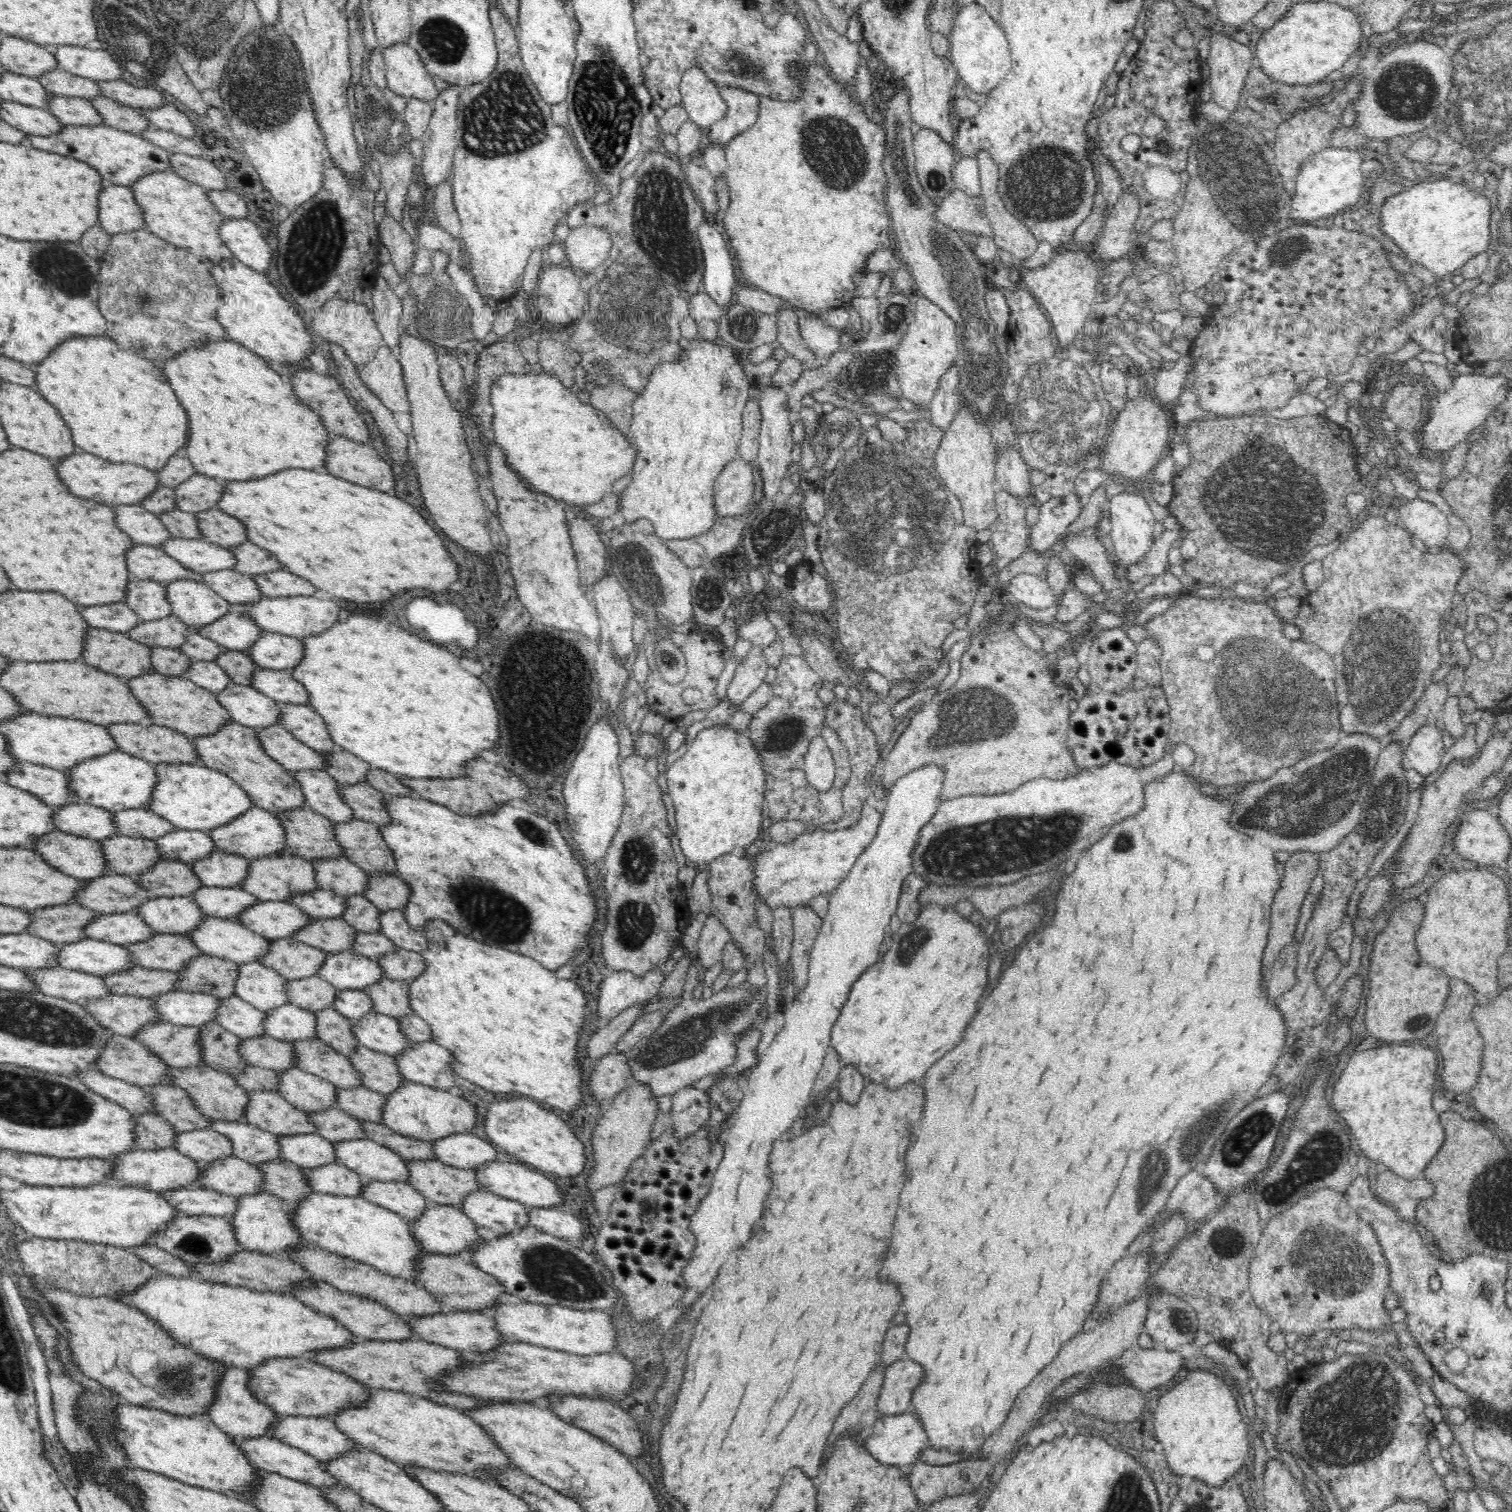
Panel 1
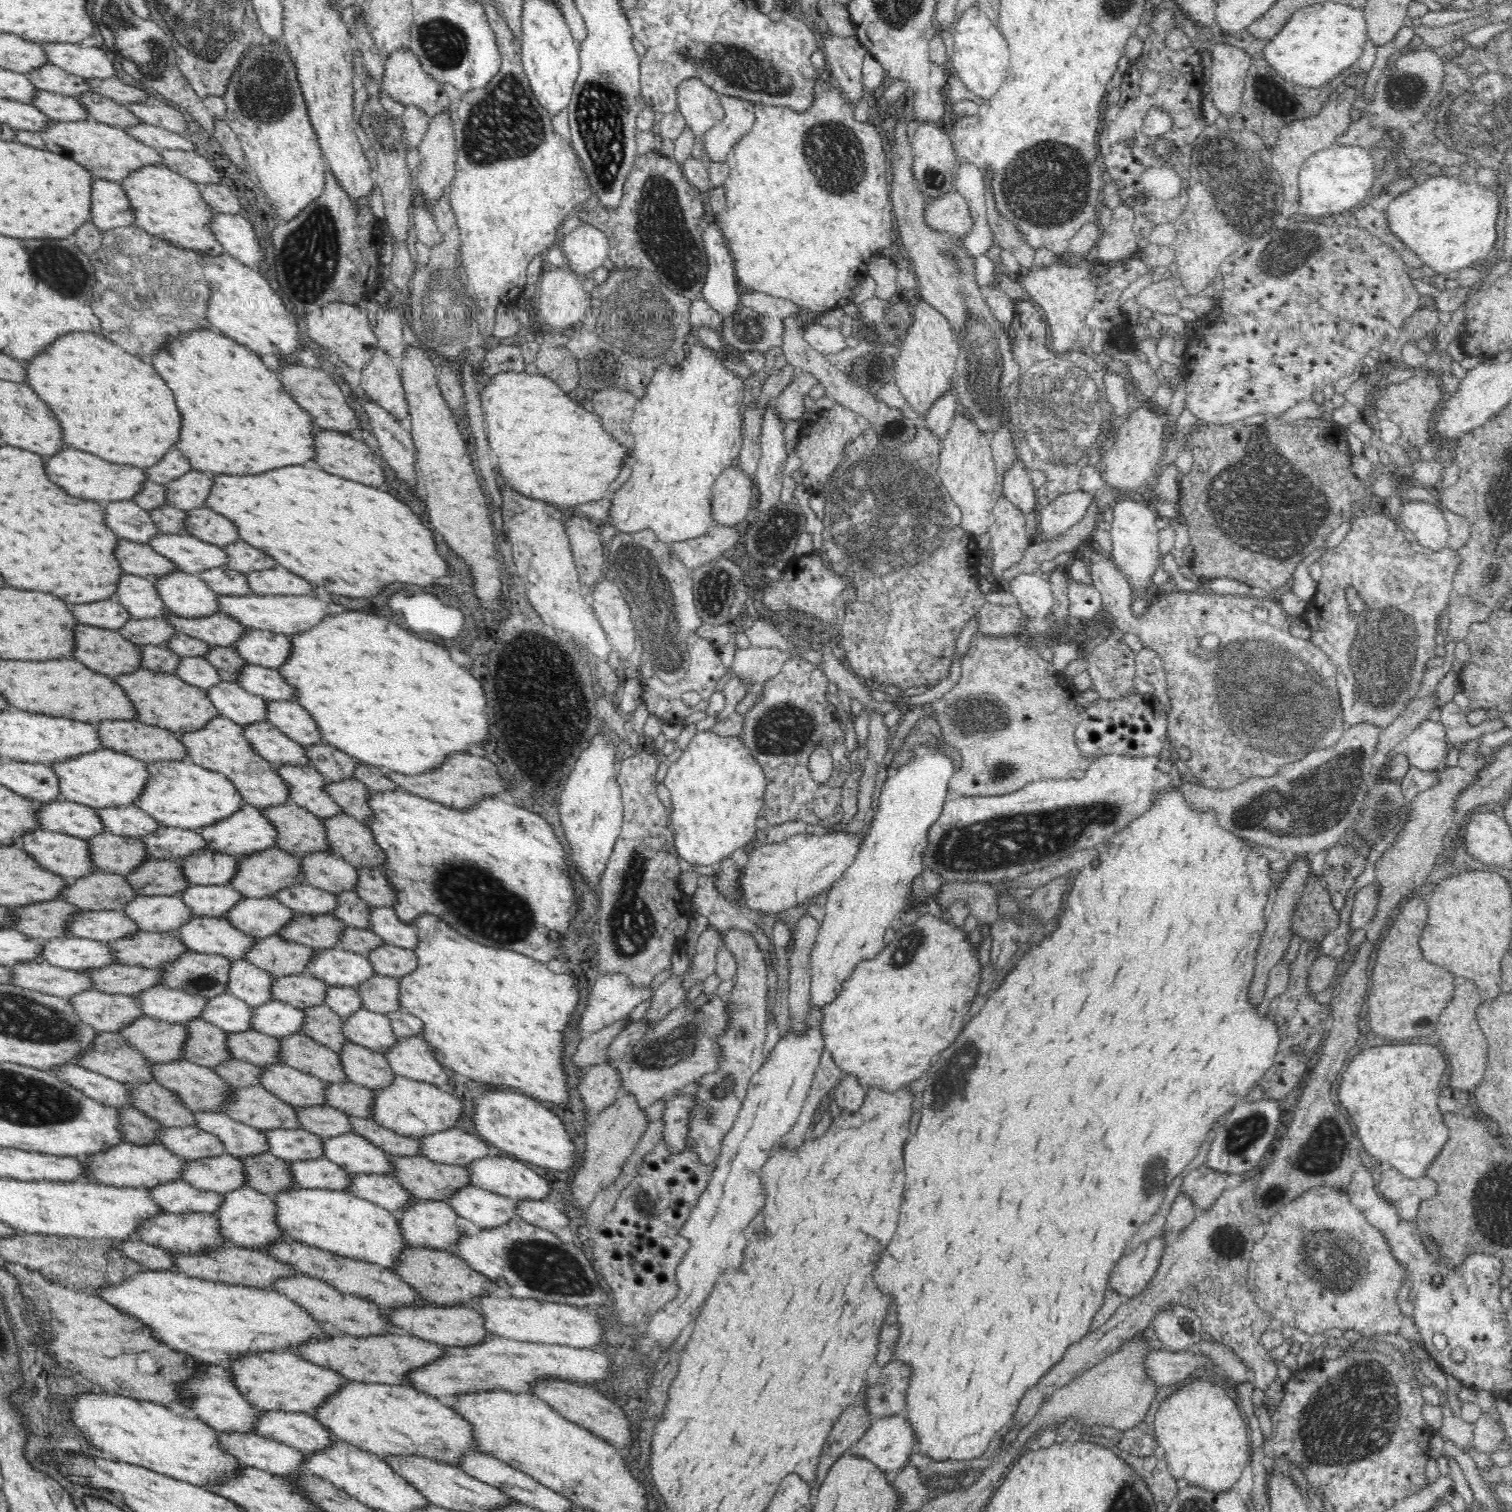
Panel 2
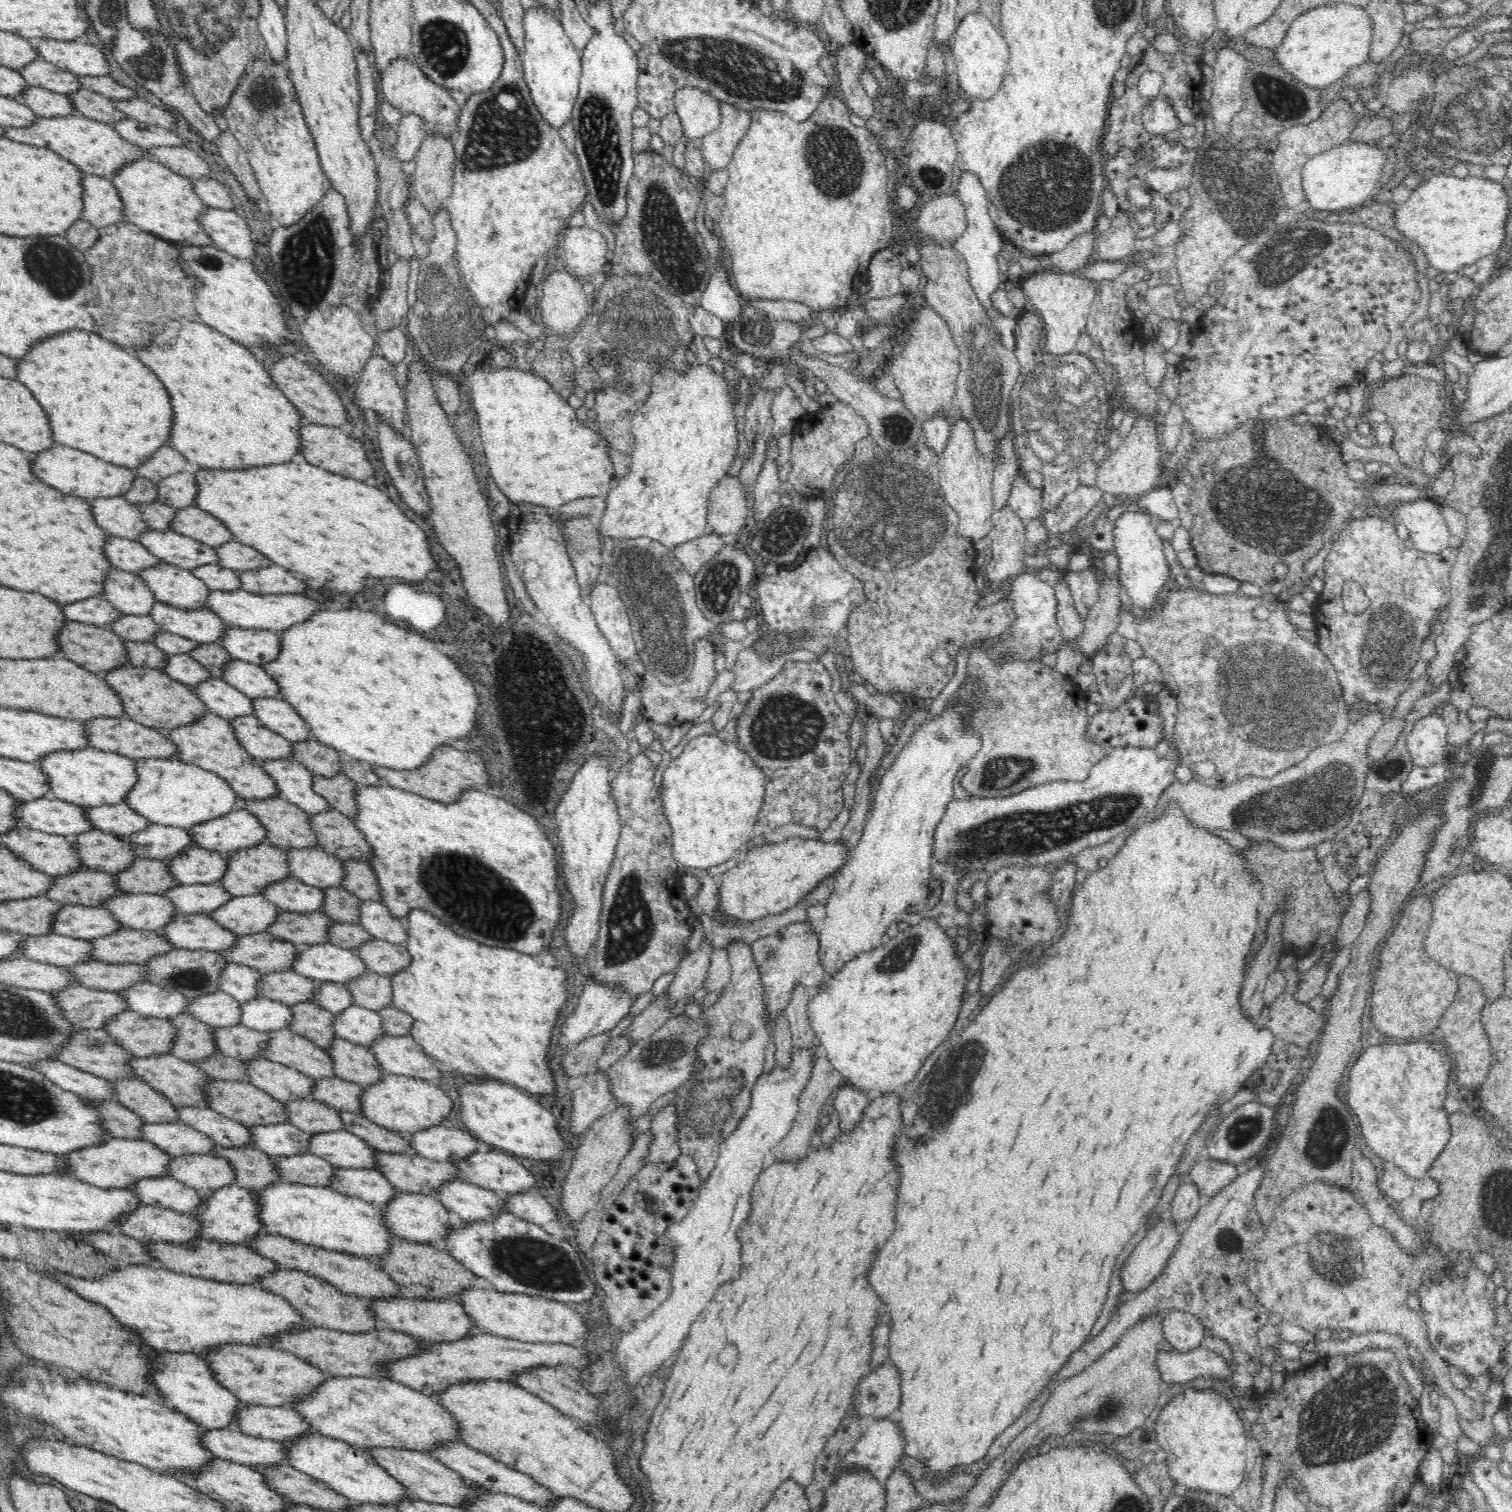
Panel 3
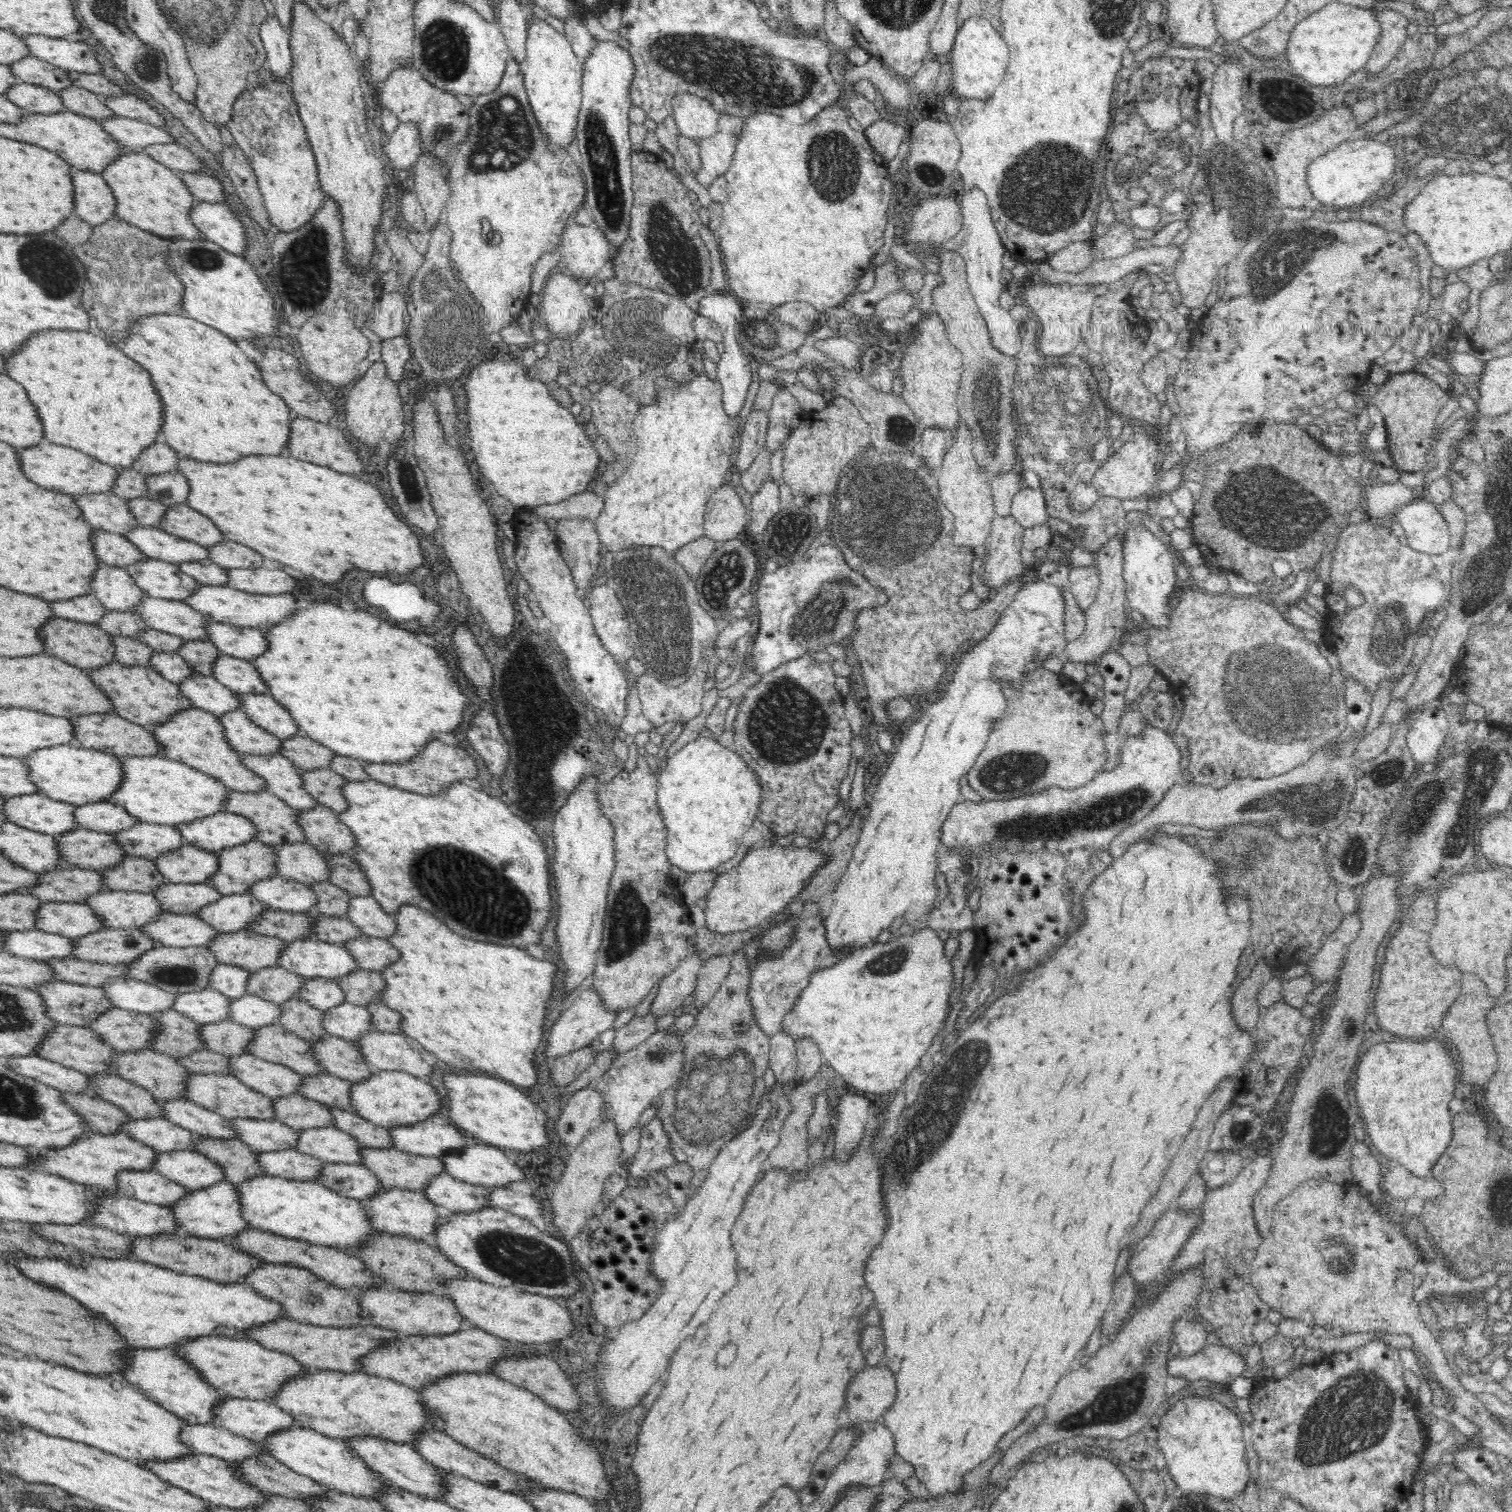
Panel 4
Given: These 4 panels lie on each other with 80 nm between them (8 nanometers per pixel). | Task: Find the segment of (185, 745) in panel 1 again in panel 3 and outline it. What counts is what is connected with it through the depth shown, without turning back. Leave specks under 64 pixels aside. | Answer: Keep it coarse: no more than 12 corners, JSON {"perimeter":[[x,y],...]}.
{"perimeter":[[124,716],[84,721],[90,747],[139,758],[174,758],[163,730]]}

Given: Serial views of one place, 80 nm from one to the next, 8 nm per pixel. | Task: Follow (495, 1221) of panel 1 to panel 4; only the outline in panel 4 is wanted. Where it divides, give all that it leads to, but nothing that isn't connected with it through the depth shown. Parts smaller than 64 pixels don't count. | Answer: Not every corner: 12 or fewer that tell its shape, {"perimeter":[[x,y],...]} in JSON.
{"perimeter":[[446,1171],[421,1192],[451,1212],[489,1206],[488,1187]]}

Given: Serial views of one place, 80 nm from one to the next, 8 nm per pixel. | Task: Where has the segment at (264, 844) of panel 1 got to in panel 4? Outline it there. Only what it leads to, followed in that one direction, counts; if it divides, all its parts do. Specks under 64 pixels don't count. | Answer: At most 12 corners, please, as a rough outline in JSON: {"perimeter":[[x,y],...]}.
{"perimeter":[[222,810],[174,824],[184,844],[213,853],[255,839],[246,817]]}

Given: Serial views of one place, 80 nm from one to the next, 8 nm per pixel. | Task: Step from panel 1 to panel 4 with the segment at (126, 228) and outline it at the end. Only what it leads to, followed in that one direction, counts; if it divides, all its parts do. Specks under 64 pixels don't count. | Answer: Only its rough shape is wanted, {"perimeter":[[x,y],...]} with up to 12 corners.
{"perimeter":[[75,169],[73,214],[92,226],[115,217],[100,173]]}

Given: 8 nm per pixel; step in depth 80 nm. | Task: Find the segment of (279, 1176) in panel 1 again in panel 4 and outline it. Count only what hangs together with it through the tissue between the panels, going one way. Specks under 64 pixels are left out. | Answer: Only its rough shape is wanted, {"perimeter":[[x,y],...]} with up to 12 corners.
{"perimeter":[[194,1134],[191,1150],[218,1165],[231,1185],[264,1173],[236,1137]]}

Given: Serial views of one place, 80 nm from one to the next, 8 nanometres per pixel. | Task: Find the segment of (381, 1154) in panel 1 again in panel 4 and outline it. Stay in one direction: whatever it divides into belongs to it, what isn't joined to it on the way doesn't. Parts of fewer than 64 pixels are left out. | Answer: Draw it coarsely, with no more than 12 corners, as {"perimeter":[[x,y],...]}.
{"perimeter":[[334,1126],[302,1128],[296,1152],[361,1165],[360,1143]]}

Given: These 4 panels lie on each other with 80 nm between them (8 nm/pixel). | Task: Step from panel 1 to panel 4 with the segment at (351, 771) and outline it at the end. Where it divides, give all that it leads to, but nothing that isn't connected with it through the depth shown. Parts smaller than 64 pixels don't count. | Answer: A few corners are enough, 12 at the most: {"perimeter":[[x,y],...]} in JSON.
{"perimeter":[[302,734],[280,739],[277,754],[302,771],[327,768],[330,748]]}

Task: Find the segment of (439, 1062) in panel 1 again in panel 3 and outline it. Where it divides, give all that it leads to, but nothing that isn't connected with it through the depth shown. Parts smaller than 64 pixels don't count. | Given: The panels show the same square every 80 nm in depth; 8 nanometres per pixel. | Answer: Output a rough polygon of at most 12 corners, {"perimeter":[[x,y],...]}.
{"perimeter":[[410,1034],[378,1036],[369,1048],[384,1072],[440,1078]]}

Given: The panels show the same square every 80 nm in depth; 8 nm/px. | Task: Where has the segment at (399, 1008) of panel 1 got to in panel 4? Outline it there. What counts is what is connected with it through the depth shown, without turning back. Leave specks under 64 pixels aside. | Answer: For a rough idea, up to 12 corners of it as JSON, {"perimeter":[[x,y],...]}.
{"perimeter":[[350,970],[336,981],[346,1001],[378,1002],[386,986],[380,971]]}

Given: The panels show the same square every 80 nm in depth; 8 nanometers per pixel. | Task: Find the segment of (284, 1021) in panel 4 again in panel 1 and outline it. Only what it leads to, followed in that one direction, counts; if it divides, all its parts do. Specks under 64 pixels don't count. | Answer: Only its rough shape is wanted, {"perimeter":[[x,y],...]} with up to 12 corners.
{"perimeter":[[318,1010],[316,1039],[348,1055],[359,1044],[352,1020]]}

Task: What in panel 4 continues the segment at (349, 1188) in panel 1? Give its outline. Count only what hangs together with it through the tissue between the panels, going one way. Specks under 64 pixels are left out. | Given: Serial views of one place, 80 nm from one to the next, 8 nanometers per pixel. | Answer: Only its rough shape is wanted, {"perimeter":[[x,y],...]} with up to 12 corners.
{"perimeter":[[295,1149],[256,1151],[265,1174],[312,1181],[319,1159]]}

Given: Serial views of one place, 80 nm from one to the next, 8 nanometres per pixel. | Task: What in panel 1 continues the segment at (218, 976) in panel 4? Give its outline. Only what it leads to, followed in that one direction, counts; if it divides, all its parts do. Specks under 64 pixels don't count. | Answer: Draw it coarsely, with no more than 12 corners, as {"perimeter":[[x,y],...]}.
{"perimeter":[[238,964],[234,994],[264,1013],[288,1003],[286,979]]}

